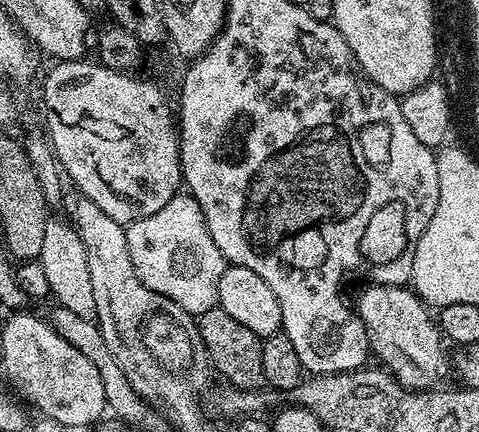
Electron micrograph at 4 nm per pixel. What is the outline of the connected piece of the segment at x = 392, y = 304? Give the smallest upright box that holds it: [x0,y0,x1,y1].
[358,283,450,391]

